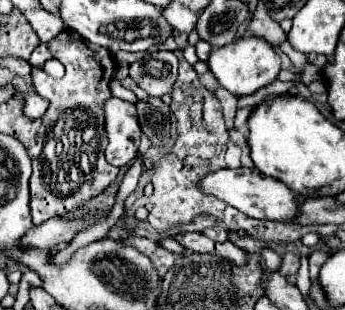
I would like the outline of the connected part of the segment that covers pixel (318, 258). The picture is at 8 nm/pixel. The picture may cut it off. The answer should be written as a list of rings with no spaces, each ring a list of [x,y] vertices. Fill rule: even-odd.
[[[312,252],[312,256],[310,256],[310,278],[312,280],[316,280],[318,278],[318,270],[320,270],[320,266],[324,264],[324,260],[328,258],[328,254],[326,252]]]

